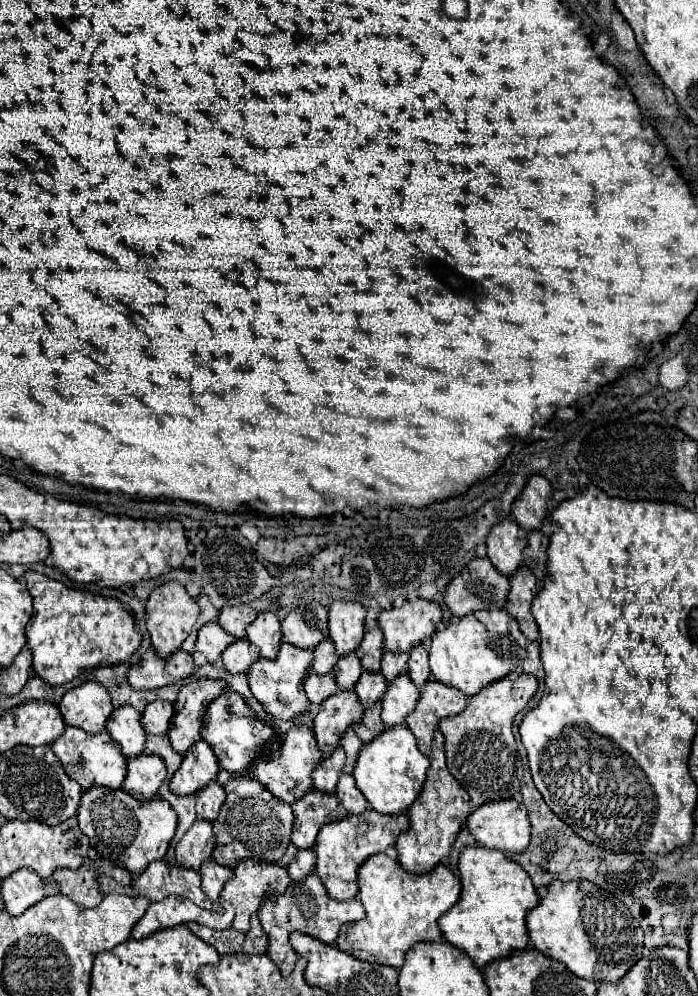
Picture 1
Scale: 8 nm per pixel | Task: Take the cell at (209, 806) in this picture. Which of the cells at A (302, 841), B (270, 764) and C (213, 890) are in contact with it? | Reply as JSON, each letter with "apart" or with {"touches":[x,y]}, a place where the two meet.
{"A":"apart","B":"apart","C":"apart"}

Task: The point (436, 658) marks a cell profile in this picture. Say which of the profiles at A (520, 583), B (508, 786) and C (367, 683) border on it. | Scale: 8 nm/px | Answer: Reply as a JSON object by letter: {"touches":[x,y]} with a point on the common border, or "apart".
{"A":{"touches":[517,623]},"B":{"touches":[493,683]},"C":"apart"}

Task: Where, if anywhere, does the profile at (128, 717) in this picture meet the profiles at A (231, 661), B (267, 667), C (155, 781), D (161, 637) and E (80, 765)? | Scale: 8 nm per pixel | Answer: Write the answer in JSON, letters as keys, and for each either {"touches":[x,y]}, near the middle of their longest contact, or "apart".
{"A":"apart","B":"apart","C":{"touches":[135,756]},"D":"apart","E":{"touches":[118,744]}}

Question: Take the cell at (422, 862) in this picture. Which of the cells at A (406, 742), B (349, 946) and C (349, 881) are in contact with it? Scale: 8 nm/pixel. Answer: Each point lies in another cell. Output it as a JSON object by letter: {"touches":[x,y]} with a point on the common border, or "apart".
{"A":{"touches":[422,786]},"B":{"touches":[413,873]},"C":{"touches":[404,830]}}

